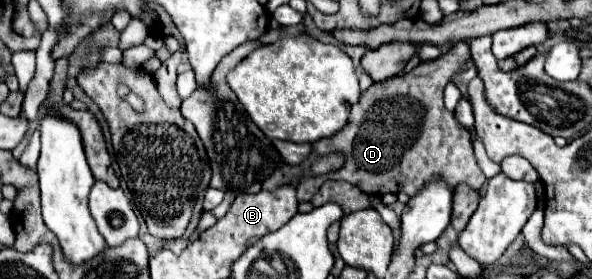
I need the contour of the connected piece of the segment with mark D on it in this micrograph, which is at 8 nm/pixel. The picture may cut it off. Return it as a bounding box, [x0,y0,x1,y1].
[262,41,486,203]

